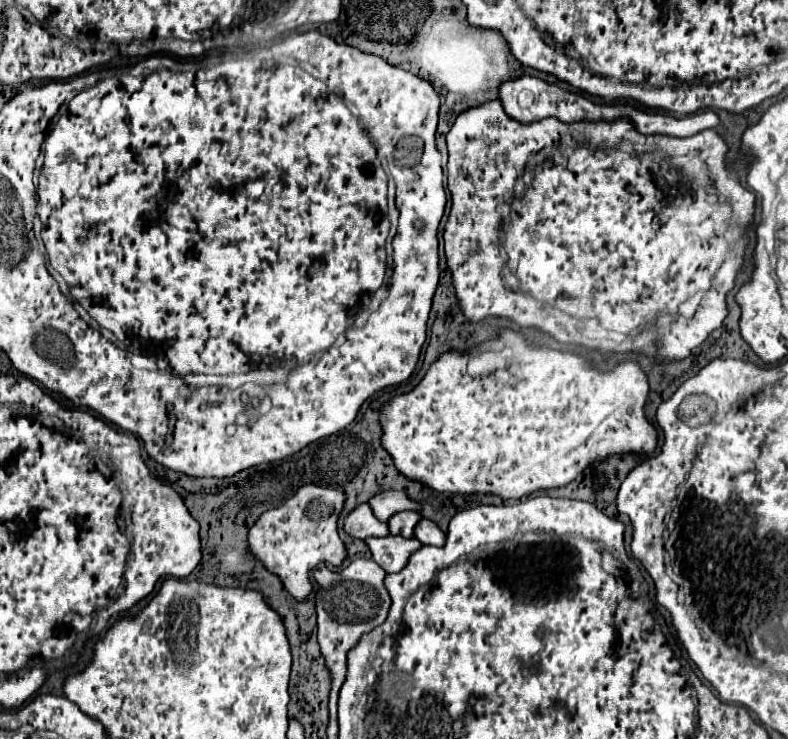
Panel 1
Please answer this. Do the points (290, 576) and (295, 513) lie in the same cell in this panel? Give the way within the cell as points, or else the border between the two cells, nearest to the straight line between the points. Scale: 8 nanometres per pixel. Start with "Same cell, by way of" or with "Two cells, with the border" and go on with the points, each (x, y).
Same cell, by way of (277, 552), (288, 544)

